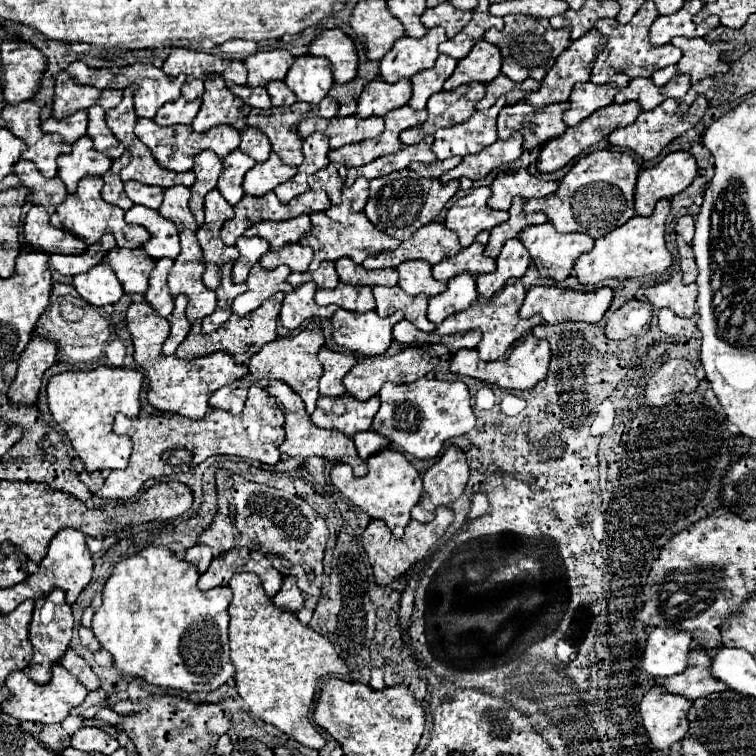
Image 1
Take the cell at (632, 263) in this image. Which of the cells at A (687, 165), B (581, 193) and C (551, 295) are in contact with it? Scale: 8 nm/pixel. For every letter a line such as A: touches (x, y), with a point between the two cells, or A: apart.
A: touches (653, 209)
B: touches (615, 227)
C: touches (596, 286)

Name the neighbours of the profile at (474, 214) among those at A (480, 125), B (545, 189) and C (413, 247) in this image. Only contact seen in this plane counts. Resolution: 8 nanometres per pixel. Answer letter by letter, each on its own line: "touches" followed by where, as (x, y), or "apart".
A: apart
B: touches (490, 206)
C: touches (456, 233)

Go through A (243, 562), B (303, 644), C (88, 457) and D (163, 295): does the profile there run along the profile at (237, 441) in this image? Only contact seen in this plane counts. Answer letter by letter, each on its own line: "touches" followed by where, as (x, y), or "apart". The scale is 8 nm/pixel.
A: apart
B: apart
C: touches (124, 434)
D: apart

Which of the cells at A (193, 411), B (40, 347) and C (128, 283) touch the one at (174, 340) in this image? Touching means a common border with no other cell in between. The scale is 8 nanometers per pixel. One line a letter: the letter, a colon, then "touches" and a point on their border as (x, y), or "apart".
A: touches (166, 339)
B: apart
C: apart

